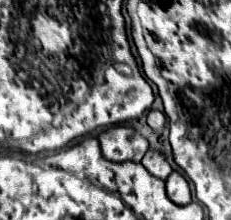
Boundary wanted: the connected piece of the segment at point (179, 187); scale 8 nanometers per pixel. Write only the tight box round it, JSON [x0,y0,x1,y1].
[165,172,191,204]

